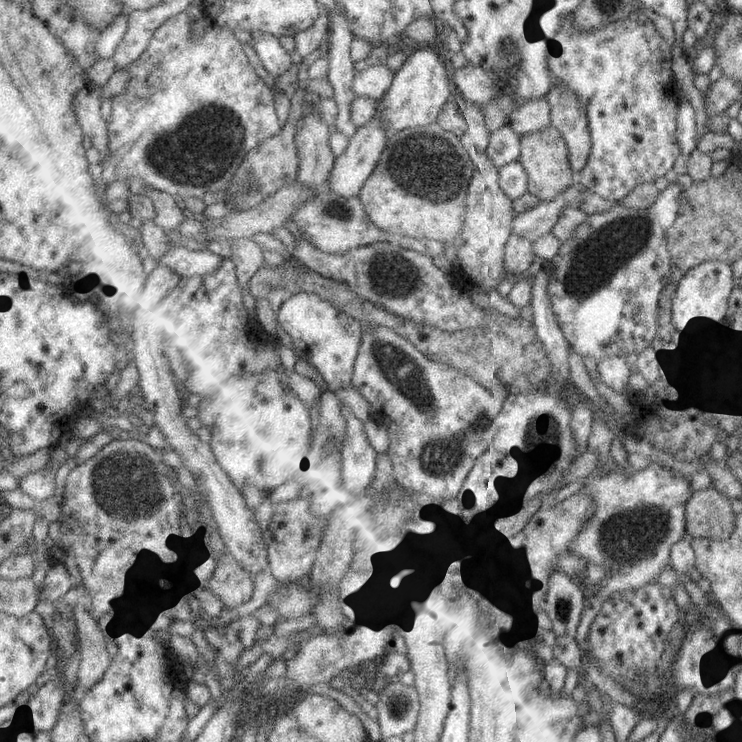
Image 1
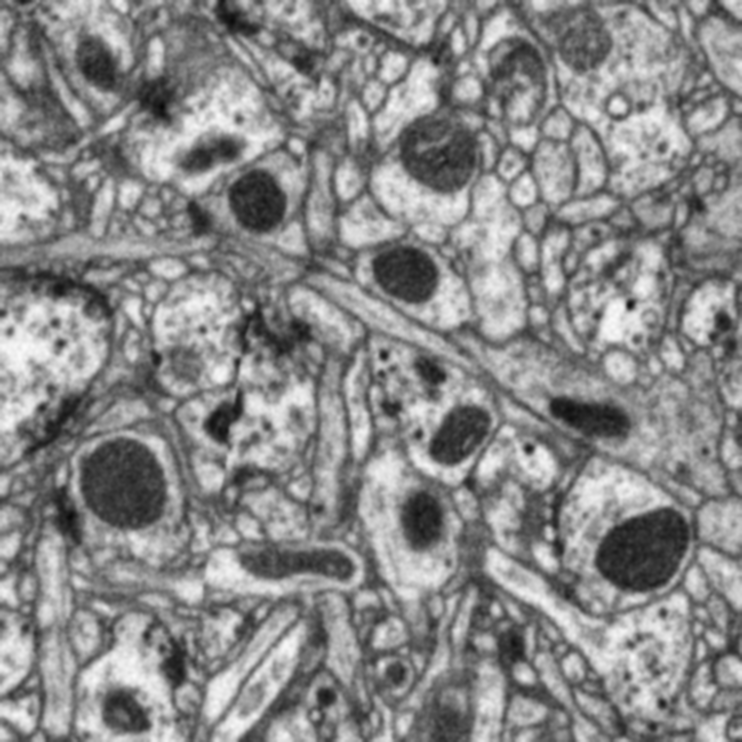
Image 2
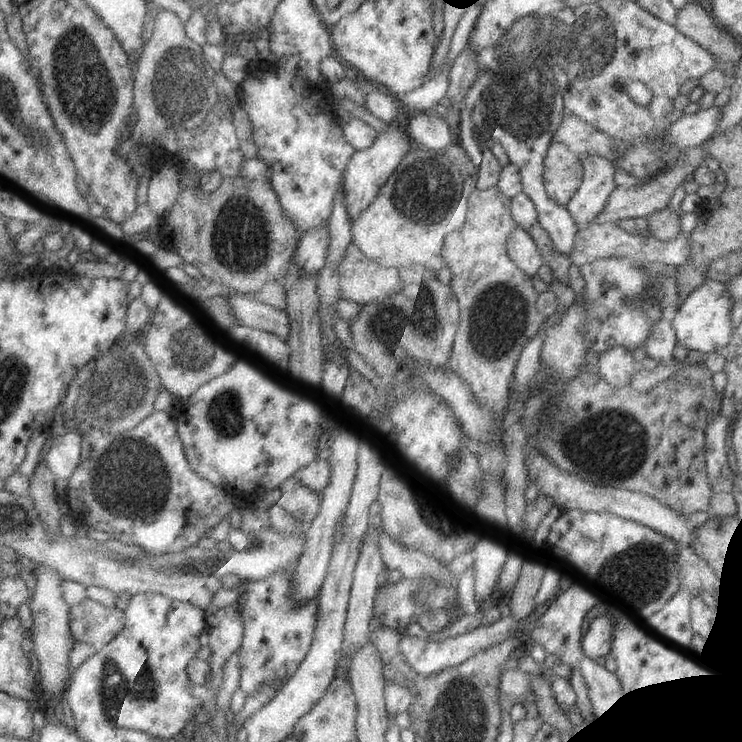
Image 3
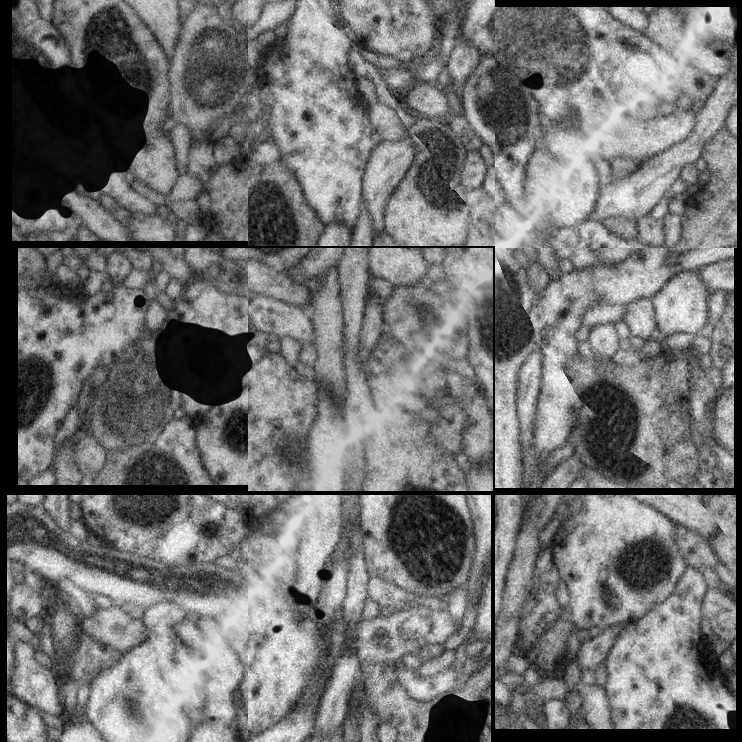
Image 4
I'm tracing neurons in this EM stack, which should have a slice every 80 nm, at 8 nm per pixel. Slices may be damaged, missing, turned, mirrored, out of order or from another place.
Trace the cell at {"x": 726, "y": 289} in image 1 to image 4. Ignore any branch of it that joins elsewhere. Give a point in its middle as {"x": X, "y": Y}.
{"x": 681, "y": 306}

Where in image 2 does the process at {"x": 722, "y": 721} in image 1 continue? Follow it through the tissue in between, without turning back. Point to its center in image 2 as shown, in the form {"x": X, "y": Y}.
{"x": 644, "y": 658}

